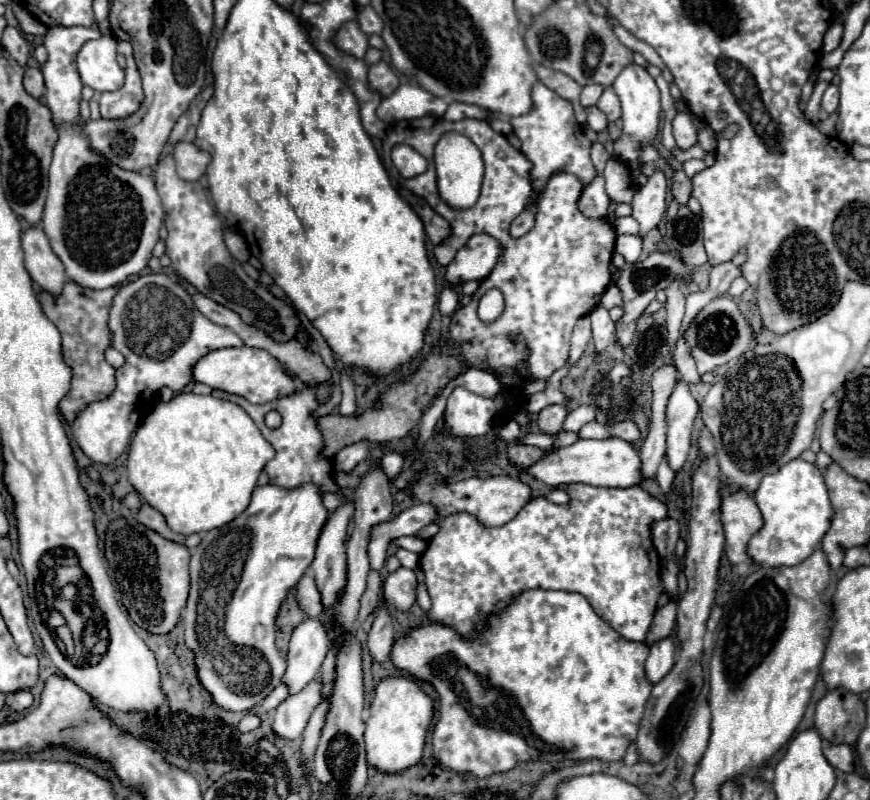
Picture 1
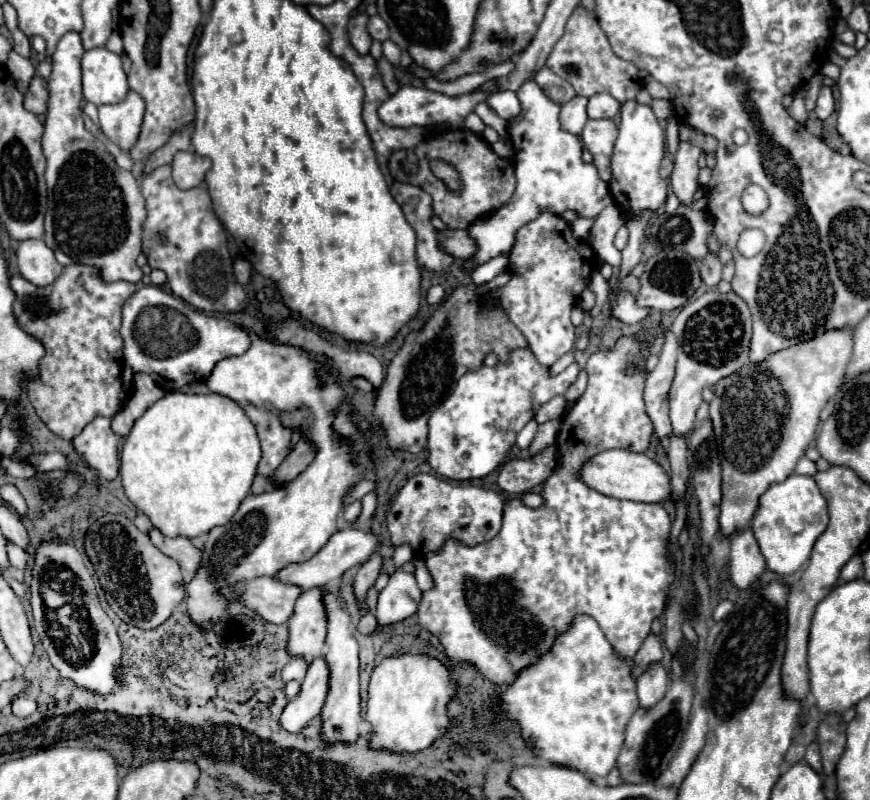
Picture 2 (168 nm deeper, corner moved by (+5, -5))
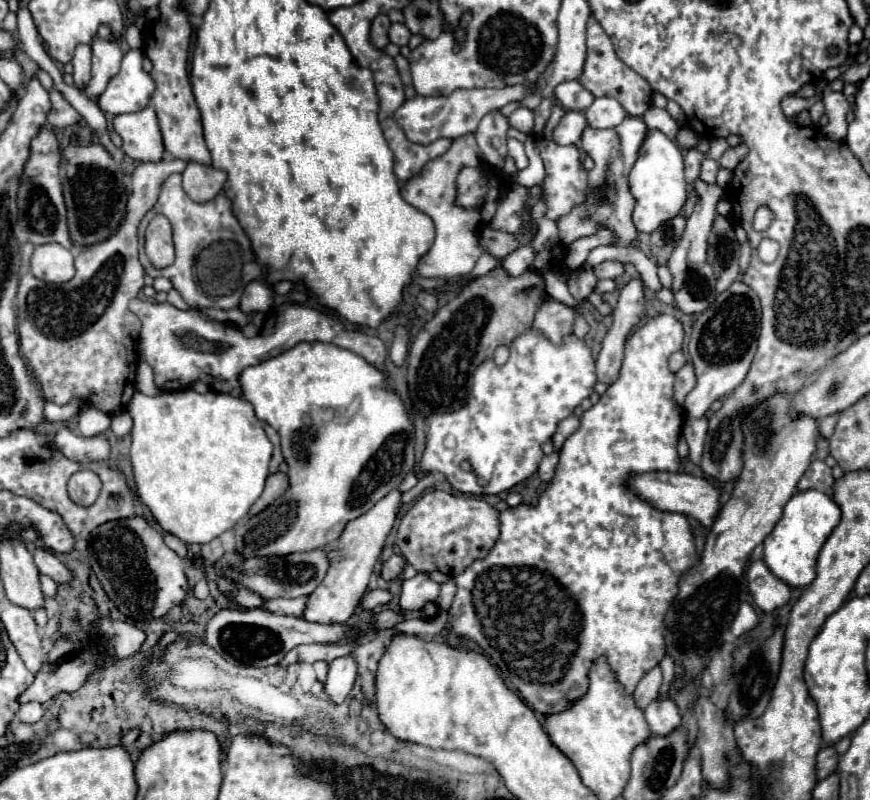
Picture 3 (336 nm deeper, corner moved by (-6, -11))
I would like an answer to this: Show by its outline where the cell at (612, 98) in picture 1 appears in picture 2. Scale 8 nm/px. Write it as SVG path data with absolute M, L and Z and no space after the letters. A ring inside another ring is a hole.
M610 93L592 95L588 101L590 119L612 119L620 111L620 103Z

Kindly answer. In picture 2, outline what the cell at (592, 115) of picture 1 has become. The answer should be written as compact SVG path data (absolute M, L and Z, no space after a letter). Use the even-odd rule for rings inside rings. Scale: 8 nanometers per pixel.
M590 119L580 135L586 149L594 155L594 165L604 181L610 181L608 157L612 155L612 145L616 141L616 125L610 119Z

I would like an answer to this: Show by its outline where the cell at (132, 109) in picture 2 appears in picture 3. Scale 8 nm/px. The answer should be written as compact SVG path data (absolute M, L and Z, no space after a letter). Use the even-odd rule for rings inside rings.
M145 107L137 113L117 115L115 131L123 139L123 151L135 161L161 161L165 155L157 115L153 107Z

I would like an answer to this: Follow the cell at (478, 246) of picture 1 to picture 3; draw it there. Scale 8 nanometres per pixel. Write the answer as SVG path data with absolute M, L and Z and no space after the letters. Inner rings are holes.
M553 107L553 113L547 121L545 133L541 137L539 143L539 151L541 151L541 159L545 163L545 183L541 187L531 187L531 199L527 203L527 213L525 213L525 225L529 225L529 209L539 201L545 199L547 203L547 217L549 219L557 219L559 215L567 215L567 211L571 211L571 207L575 207L575 203L583 203L585 199L585 189L587 189L587 171L581 165L581 153L575 145L567 145L567 147L559 147L553 139L551 139L551 131L553 127L559 123L559 119L565 115L565 111L561 107Z

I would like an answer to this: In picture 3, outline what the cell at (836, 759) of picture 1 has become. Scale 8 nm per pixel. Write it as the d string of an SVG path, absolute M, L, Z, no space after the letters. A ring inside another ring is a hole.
M823 747L817 753L817 779L823 781L837 769L837 753L833 747Z

